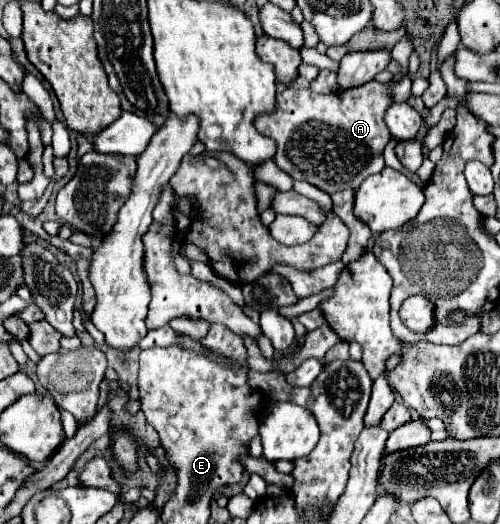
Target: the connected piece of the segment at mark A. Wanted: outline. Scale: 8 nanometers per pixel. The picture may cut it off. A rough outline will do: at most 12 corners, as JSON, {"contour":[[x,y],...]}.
{"contour":[[392,82],[286,88],[256,118],[276,164],[328,194],[384,168]]}

